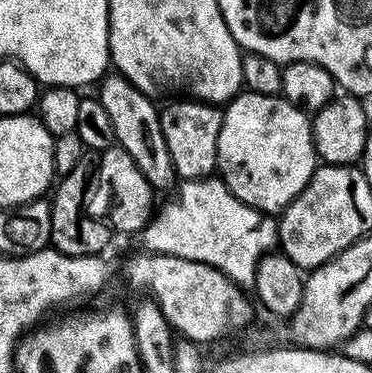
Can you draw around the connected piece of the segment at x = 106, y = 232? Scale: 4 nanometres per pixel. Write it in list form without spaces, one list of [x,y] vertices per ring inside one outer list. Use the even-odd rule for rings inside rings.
[[[87,149],[80,157],[78,164],[71,169],[71,173],[62,176],[62,179],[56,184],[57,189],[54,188],[55,199],[52,199],[50,204],[52,209],[50,244],[54,250],[64,255],[91,256],[104,254],[104,250],[113,237],[112,227],[106,220],[101,219],[99,221],[85,211],[86,199],[93,196],[97,191],[100,192],[103,185],[100,179],[100,163],[100,154]]]

